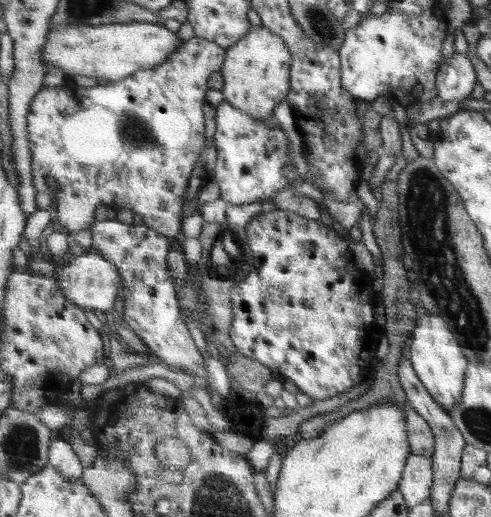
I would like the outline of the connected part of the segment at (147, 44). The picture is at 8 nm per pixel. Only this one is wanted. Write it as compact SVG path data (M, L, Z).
M133 22L111 25L62 25L49 33L44 60L63 69L66 76L102 77L112 82L125 79L143 69L151 69L176 55L184 44L177 33L163 24Z

